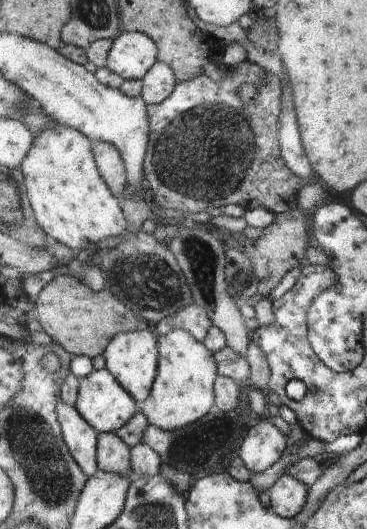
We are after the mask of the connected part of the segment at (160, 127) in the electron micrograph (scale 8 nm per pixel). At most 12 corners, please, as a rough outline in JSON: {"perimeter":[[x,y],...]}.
{"perimeter":[[205,74],[146,105],[158,207],[283,213],[280,79],[246,104]]}

